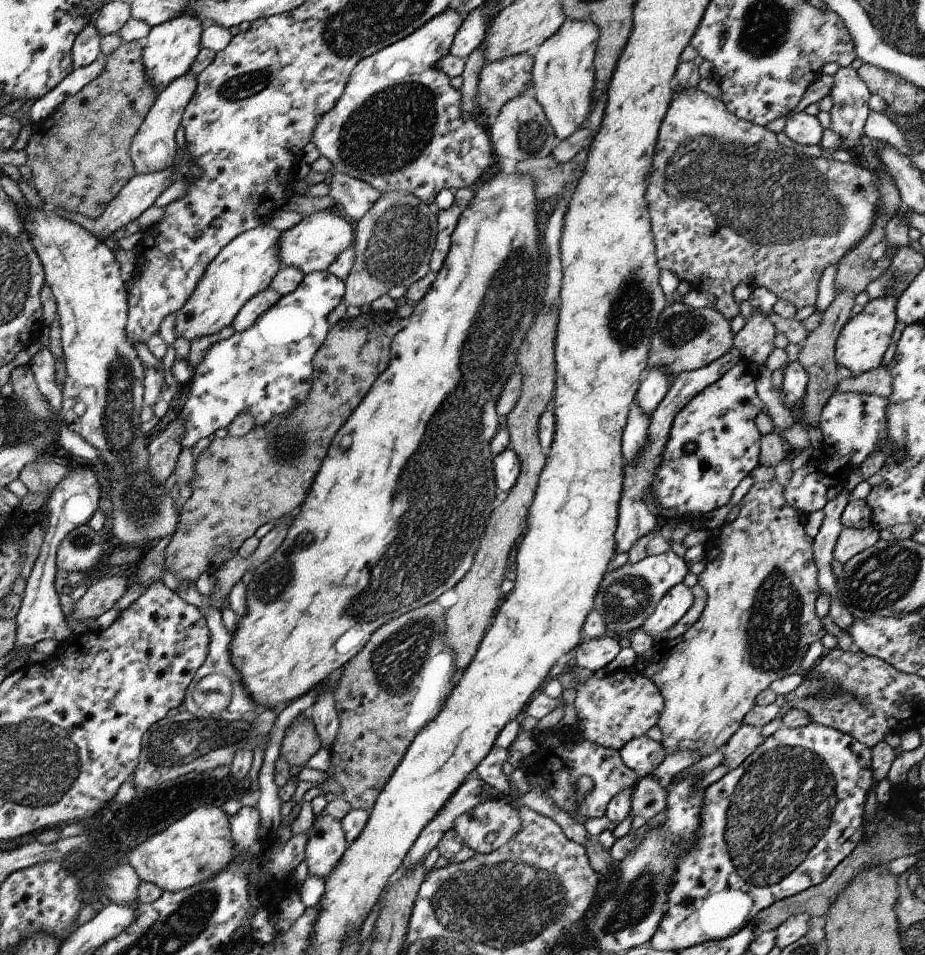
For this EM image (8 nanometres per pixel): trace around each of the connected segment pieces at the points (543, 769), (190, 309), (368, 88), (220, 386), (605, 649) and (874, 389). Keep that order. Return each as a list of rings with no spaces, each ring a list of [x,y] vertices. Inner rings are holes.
[[[548,730],[548,732],[539,733],[533,731],[537,740],[537,749],[530,755],[524,756],[521,762],[521,768],[524,773],[528,770],[535,775],[536,786],[542,788],[558,809],[568,813],[584,825],[587,819],[599,819],[605,817],[608,803],[619,792],[629,789],[632,790],[640,779],[635,770],[628,768],[617,749],[603,747],[595,742],[582,739],[576,742],[558,742],[558,738],[563,734],[561,731]],[[579,778],[590,778],[593,787],[581,801],[575,801],[575,783]]]
[[[260,224],[229,242],[209,264],[188,302],[178,310],[173,329],[175,338],[186,338],[192,342],[220,333],[232,325],[242,308],[258,293],[268,289],[273,276],[282,270],[277,255],[280,237],[282,232],[270,224]]]
[[[448,7],[442,14],[431,18],[424,26],[421,26],[416,32],[403,38],[401,41],[395,42],[372,57],[366,57],[366,62],[362,62],[362,66],[358,66],[358,70],[354,70],[354,78],[350,79],[350,90],[346,91],[346,98],[340,98],[338,110],[334,110],[334,114],[325,114],[321,118],[314,133],[314,144],[317,146],[320,154],[326,156],[330,160],[334,169],[340,173],[347,174],[352,178],[364,181],[372,185],[381,194],[388,193],[406,193],[419,198],[428,206],[434,203],[434,199],[440,190],[451,190],[453,193],[458,189],[472,186],[474,182],[478,182],[484,170],[490,168],[494,164],[494,155],[492,153],[491,140],[489,139],[487,125],[480,119],[467,117],[461,109],[462,95],[460,89],[454,89],[450,85],[450,77],[437,65],[439,60],[449,53],[451,44],[453,43],[456,31],[462,24],[464,16],[459,15],[452,8]]]
[[[328,269],[323,271],[314,271],[313,273],[308,273],[304,275],[302,282],[296,287],[294,292],[287,294],[286,296],[281,296],[280,300],[269,308],[264,314],[261,314],[254,324],[247,331],[235,332],[230,338],[226,340],[217,342],[214,346],[211,346],[204,354],[204,360],[192,371],[193,375],[190,381],[184,386],[184,390],[181,392],[181,400],[177,405],[177,413],[180,417],[185,418],[185,435],[181,438],[181,445],[186,448],[193,448],[194,444],[206,436],[214,436],[214,432],[218,428],[226,428],[238,413],[249,412],[255,418],[255,426],[263,425],[269,423],[275,416],[280,416],[281,414],[288,414],[290,411],[295,411],[296,409],[303,406],[303,402],[307,399],[309,390],[312,386],[312,361],[314,354],[321,347],[321,344],[329,336],[329,330],[332,325],[328,323],[326,319],[328,314],[342,302],[342,298],[345,296],[345,281],[334,274],[330,274]]]
[[[598,637],[583,639],[573,651],[573,662],[581,667],[590,669],[593,673],[606,669],[621,651],[619,639],[612,637]]]
[[[880,365],[874,370],[854,376],[850,379],[841,378],[837,391],[846,393],[870,393],[884,398],[889,398],[893,393],[893,376],[888,367]]]

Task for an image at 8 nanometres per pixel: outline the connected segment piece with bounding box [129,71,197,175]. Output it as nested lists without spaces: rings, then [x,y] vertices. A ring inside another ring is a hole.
[[[191,71],[184,77],[177,78],[164,91],[157,94],[156,104],[153,105],[152,112],[145,118],[141,125],[140,132],[136,134],[136,140],[133,141],[132,148],[129,150],[129,157],[134,165],[138,175],[150,173],[159,173],[170,169],[176,158],[175,134],[178,127],[181,126],[181,120],[188,102],[192,98],[197,87],[197,76]]]

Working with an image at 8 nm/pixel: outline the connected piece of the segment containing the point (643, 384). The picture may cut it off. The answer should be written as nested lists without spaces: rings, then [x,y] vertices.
[[[659,366],[652,367],[650,370],[646,370],[640,382],[635,403],[644,414],[651,415],[667,395],[670,386],[669,378],[661,371]]]

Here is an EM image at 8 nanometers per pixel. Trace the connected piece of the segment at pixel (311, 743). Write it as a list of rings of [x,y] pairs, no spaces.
[[[306,712],[294,719],[288,728],[284,742],[282,741],[281,756],[286,758],[288,764],[296,766],[292,768],[303,768],[321,747],[315,726],[312,716],[308,716]]]

